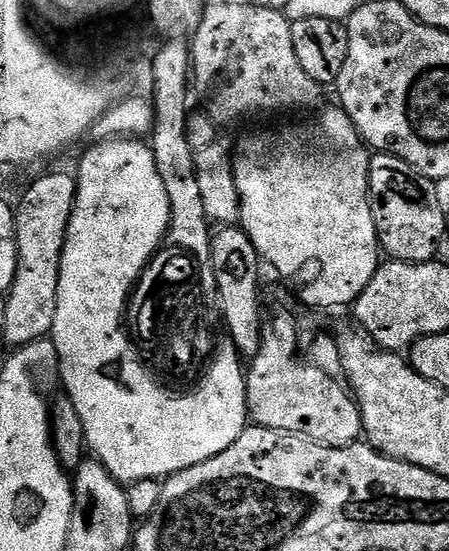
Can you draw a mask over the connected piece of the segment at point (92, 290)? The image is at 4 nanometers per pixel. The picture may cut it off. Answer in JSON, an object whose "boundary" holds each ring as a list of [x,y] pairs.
{"boundary":[[[115,138],[113,140],[100,140],[91,143],[91,148],[82,156],[82,161],[78,164],[76,179],[78,189],[76,198],[72,206],[72,218],[68,222],[68,230],[64,238],[64,250],[60,258],[60,278],[58,279],[58,289],[56,290],[56,318],[52,322],[50,336],[56,346],[58,355],[58,374],[64,394],[76,406],[76,411],[80,414],[80,423],[84,425],[84,438],[86,447],[92,453],[93,459],[99,464],[103,464],[108,470],[108,474],[113,480],[118,481],[123,486],[138,484],[142,480],[163,481],[167,476],[175,476],[180,470],[188,470],[200,462],[208,462],[208,458],[216,458],[240,434],[248,427],[248,413],[246,411],[246,368],[243,357],[238,355],[238,347],[235,344],[222,344],[222,356],[218,356],[218,364],[214,364],[214,376],[206,380],[202,392],[198,396],[190,396],[190,400],[169,400],[167,396],[162,396],[150,380],[146,380],[142,368],[138,368],[138,360],[134,360],[134,352],[126,345],[126,340],[122,340],[122,332],[118,332],[118,311],[122,309],[122,296],[126,296],[126,288],[130,288],[130,280],[134,280],[134,272],[142,268],[142,260],[150,256],[150,248],[158,241],[158,236],[163,236],[170,226],[169,200],[164,188],[163,179],[157,170],[156,158],[153,157],[153,150],[149,143],[138,138]]]}

